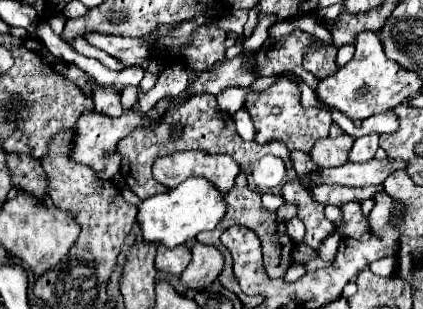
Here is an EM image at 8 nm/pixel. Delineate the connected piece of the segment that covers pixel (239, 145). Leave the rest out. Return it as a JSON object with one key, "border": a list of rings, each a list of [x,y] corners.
{"border":[[[192,95],[188,101],[176,105],[170,109],[160,125],[154,131],[136,129],[132,135],[122,139],[118,143],[118,151],[122,153],[122,177],[128,183],[128,187],[140,197],[148,199],[156,195],[156,179],[152,177],[152,163],[162,155],[172,155],[178,151],[208,151],[208,153],[226,153],[232,155],[238,165],[250,173],[252,169],[252,155],[264,155],[266,147],[260,147],[256,143],[244,141],[236,133],[236,125],[232,115],[220,111],[214,95]]]}

